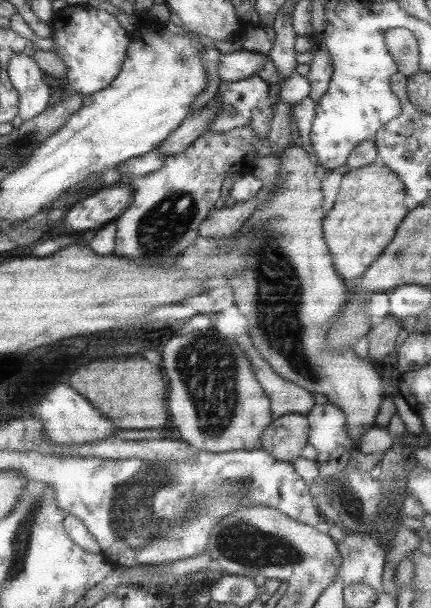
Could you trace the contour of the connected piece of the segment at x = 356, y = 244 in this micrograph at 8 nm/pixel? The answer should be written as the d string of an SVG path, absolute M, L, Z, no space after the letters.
M375 163L347 171L341 179L333 208L322 223L335 271L345 281L355 281L361 277L389 245L407 212L405 190L395 171Z

